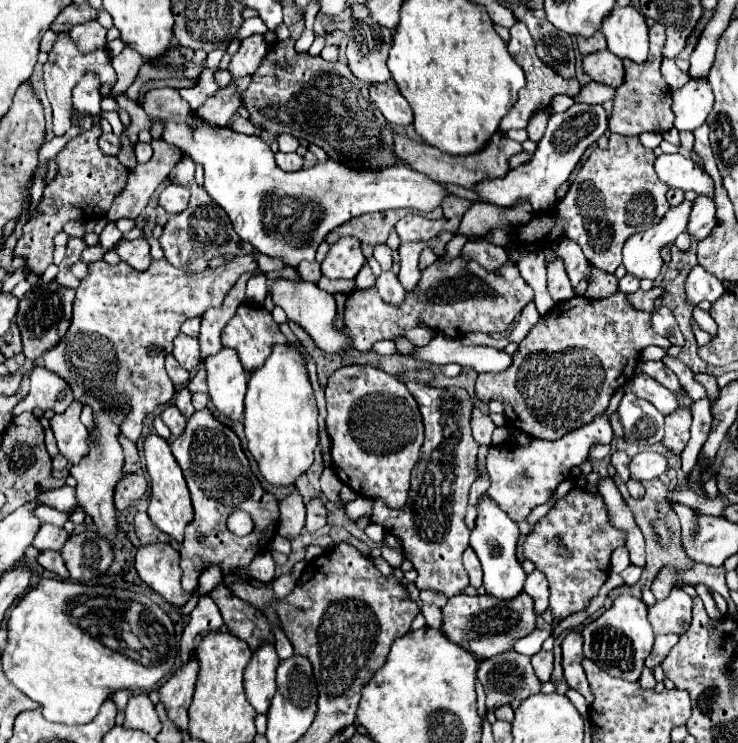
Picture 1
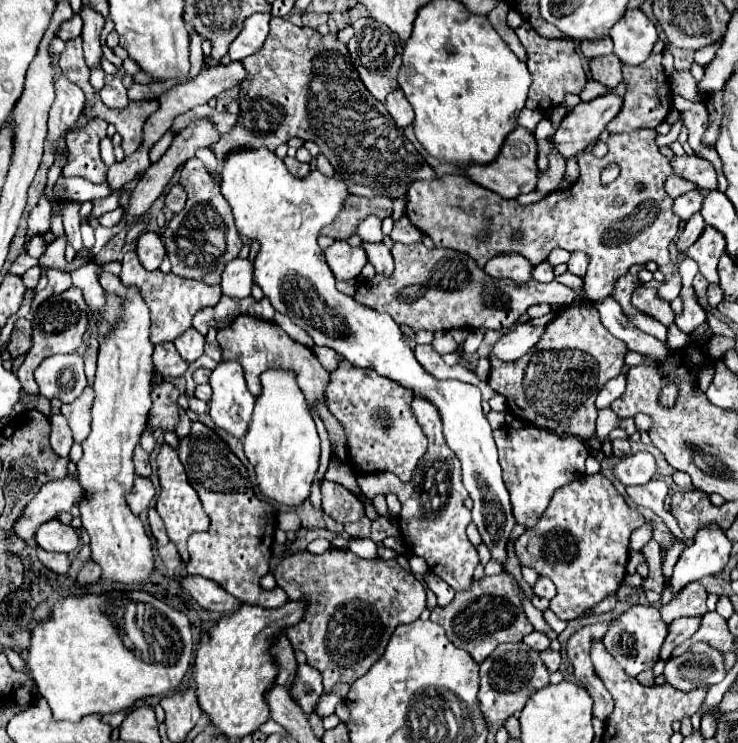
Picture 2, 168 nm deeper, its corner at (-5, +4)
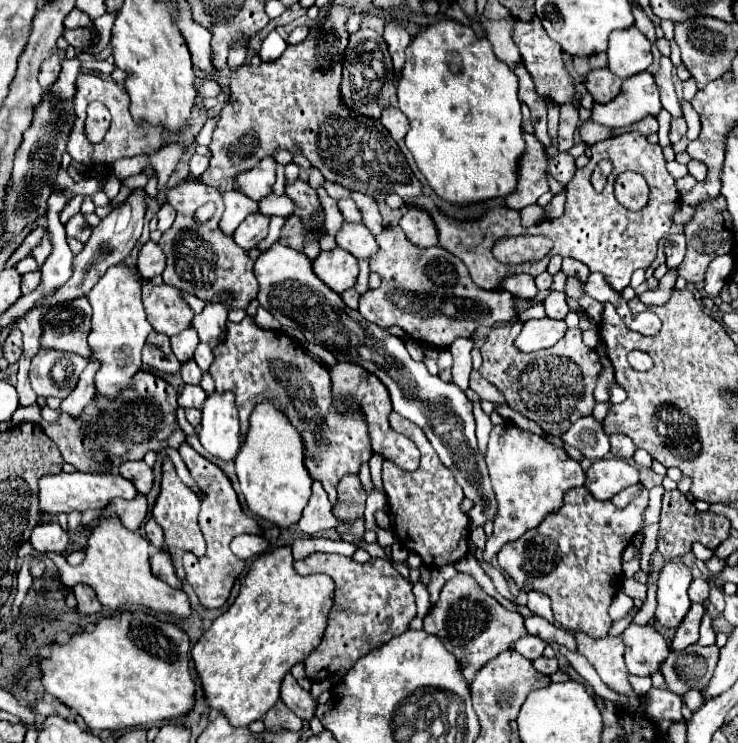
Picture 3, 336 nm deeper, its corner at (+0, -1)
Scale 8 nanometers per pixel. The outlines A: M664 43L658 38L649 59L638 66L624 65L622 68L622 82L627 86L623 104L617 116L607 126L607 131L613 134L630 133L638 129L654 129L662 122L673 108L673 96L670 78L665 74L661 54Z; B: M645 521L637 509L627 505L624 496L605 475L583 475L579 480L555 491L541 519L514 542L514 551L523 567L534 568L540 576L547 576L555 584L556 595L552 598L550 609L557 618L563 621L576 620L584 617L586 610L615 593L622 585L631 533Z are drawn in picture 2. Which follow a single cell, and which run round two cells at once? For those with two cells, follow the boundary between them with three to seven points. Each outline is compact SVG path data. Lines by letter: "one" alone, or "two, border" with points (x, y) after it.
A: one
B: one

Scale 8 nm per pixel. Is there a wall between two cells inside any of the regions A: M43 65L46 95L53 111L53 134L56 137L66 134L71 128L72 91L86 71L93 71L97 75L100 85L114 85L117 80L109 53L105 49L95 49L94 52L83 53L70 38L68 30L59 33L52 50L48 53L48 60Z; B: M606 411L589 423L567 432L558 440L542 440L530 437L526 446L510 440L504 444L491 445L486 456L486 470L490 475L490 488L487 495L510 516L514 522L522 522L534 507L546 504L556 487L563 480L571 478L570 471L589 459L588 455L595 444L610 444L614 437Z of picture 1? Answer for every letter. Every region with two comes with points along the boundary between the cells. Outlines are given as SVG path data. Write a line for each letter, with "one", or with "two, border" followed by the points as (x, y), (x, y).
A: one
B: one

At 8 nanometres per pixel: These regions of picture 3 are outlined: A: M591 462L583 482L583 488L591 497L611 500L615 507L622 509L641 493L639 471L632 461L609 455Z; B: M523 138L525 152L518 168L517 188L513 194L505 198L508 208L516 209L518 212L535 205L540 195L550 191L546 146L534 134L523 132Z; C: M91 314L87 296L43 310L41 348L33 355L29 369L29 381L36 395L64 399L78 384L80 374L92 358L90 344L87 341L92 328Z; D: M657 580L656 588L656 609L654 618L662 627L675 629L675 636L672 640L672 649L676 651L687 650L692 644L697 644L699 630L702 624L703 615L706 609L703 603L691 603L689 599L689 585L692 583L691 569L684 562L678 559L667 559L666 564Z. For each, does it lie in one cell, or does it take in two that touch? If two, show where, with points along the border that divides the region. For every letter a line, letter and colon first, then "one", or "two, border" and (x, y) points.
A: two, border (638, 484), (631, 484), (622, 488), (611, 500)
B: one
C: two, border (41, 348), (58, 348), (75, 352), (88, 359)
D: two, border (691, 603), (684, 616), (675, 629)

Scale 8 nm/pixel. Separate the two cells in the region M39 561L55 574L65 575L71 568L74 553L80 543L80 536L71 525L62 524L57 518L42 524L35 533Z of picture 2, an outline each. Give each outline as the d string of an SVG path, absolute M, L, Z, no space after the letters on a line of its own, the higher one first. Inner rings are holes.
M57 518L42 524L35 533L40 549L54 553L74 553L80 543L80 536L71 525L62 524Z
M40 548L38 549L38 557L44 566L47 566L49 570L53 570L55 574L60 575L65 575L69 572L73 559L73 557L67 555L67 553L46 552Z

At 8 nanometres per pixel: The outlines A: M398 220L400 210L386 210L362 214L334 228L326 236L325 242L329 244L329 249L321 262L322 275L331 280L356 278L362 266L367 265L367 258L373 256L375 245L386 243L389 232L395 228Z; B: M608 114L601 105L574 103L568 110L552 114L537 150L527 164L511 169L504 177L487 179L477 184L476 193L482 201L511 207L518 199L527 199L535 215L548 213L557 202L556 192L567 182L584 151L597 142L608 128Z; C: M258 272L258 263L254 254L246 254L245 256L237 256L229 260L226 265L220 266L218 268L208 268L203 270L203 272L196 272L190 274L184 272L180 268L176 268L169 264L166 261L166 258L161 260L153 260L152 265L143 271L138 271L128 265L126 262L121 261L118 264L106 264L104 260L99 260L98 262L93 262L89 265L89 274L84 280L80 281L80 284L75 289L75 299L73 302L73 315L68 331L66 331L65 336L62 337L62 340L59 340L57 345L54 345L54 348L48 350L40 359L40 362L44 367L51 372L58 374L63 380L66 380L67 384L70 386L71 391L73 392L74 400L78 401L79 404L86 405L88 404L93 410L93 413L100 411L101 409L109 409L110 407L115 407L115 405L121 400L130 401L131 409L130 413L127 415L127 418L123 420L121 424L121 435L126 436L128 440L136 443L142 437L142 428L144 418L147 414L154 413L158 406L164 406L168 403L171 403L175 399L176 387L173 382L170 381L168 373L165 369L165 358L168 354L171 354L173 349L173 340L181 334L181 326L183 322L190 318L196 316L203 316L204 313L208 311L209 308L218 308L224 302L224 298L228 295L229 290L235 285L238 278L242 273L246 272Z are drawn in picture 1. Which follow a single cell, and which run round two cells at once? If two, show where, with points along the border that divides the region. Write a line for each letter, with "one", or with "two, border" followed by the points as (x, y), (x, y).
A: two, border (329, 245), (342, 236), (351, 235), (359, 242), (362, 254), (366, 258)
B: one
C: one

